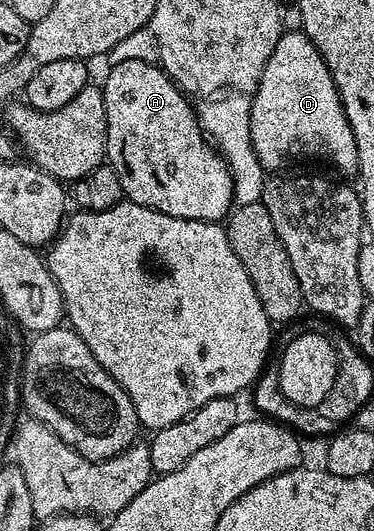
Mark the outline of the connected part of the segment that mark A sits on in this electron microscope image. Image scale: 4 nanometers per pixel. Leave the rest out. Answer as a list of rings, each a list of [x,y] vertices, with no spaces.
[[[129,59],[115,63],[109,69],[111,71],[106,75],[106,83],[101,84],[108,117],[106,157],[109,166],[114,167],[120,177],[123,196],[131,203],[168,213],[168,217],[205,223],[225,220],[235,206],[234,178],[226,160],[218,154],[213,142],[203,131],[195,108],[194,111],[190,108],[191,100],[169,79],[157,62]]]

